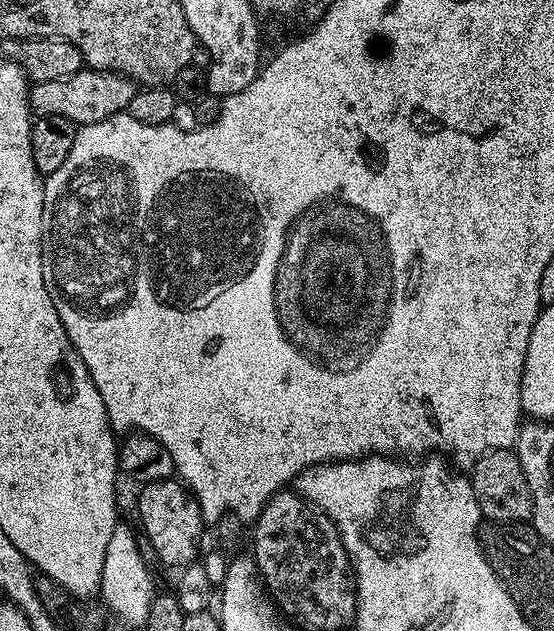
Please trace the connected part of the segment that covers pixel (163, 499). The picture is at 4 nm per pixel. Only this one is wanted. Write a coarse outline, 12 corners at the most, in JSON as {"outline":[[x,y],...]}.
{"outline":[[180,481],[146,482],[137,514],[157,562],[198,561],[207,527]]}

